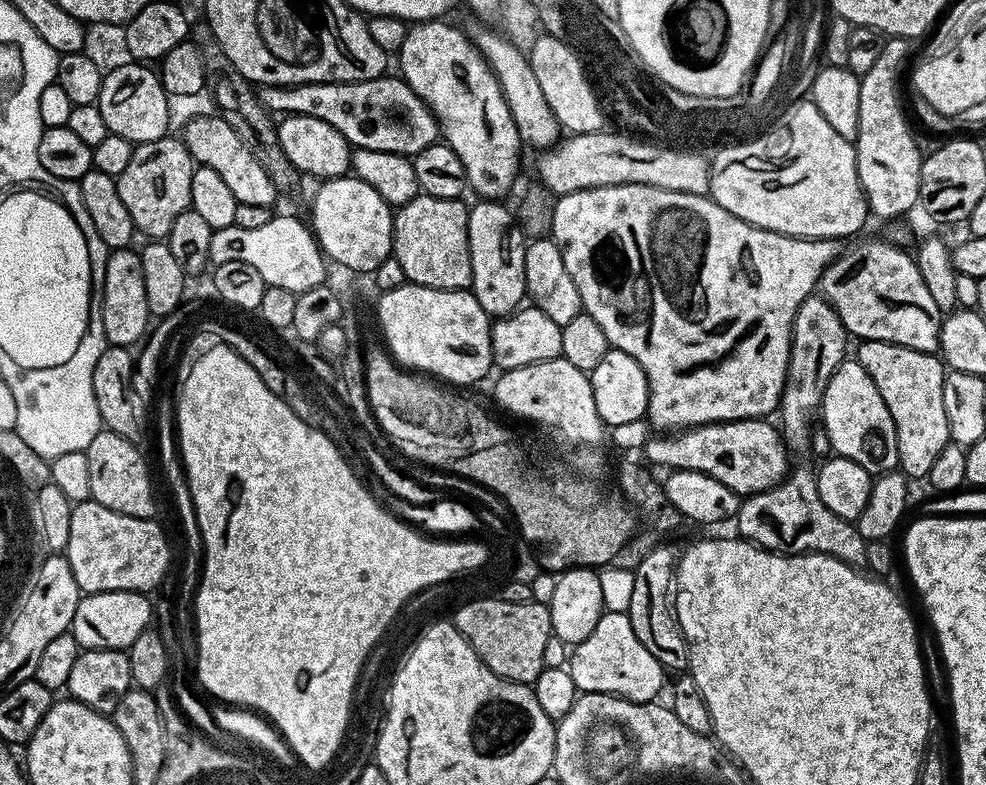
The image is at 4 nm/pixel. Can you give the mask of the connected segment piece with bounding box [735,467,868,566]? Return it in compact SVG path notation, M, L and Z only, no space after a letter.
M793 467L773 488L743 497L735 516L741 537L769 552L817 552L853 566L866 565L868 541L864 539L863 531L853 521L838 518L838 514L834 514L834 510L830 510L826 502L818 498L816 474L811 467Z

